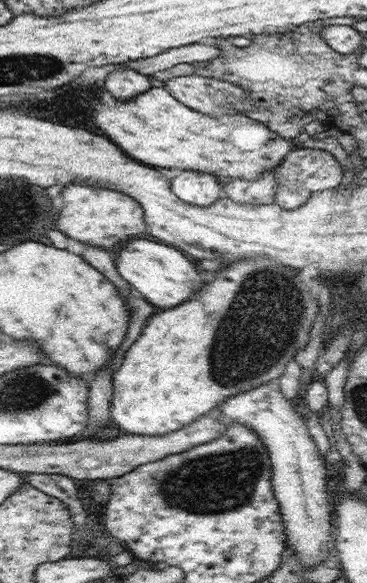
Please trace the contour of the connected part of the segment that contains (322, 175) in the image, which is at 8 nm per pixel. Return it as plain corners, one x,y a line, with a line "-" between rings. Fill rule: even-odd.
294,148
288,152
276,167
275,182
277,183
274,203
285,209
302,206
312,193
337,188
343,178
342,168
338,160
326,150
316,148

